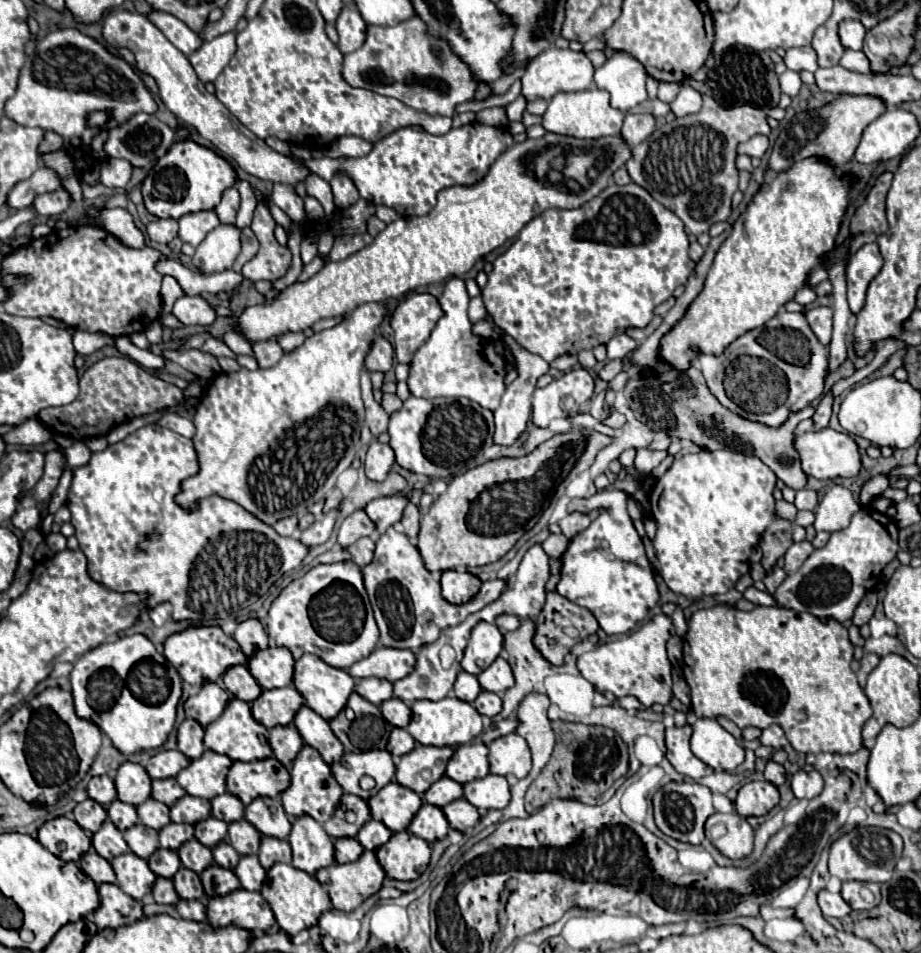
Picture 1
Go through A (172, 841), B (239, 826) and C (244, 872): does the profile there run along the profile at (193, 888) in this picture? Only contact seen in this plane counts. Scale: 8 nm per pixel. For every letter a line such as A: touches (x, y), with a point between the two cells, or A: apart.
A: apart
B: apart
C: apart

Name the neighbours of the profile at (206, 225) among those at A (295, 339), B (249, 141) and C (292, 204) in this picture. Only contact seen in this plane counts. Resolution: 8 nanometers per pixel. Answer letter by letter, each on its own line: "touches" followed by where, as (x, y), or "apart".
A: apart
B: apart
C: apart

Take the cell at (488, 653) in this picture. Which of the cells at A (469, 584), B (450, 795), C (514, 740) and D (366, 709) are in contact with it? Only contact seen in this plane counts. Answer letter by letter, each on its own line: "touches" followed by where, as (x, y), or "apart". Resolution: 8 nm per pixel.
A: apart
B: apart
C: apart
D: apart

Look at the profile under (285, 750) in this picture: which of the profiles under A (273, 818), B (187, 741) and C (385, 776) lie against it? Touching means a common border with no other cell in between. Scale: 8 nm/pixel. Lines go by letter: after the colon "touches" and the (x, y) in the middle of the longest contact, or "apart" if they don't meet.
A: apart
B: apart
C: apart

